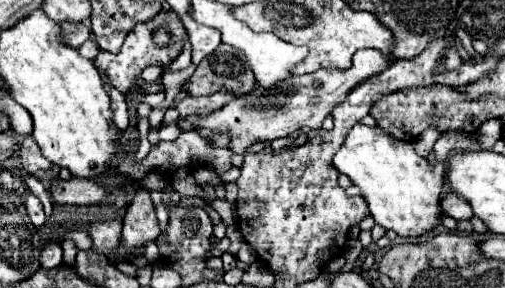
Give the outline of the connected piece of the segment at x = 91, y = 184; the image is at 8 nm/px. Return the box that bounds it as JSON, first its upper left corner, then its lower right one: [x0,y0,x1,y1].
[51,178,107,204]

